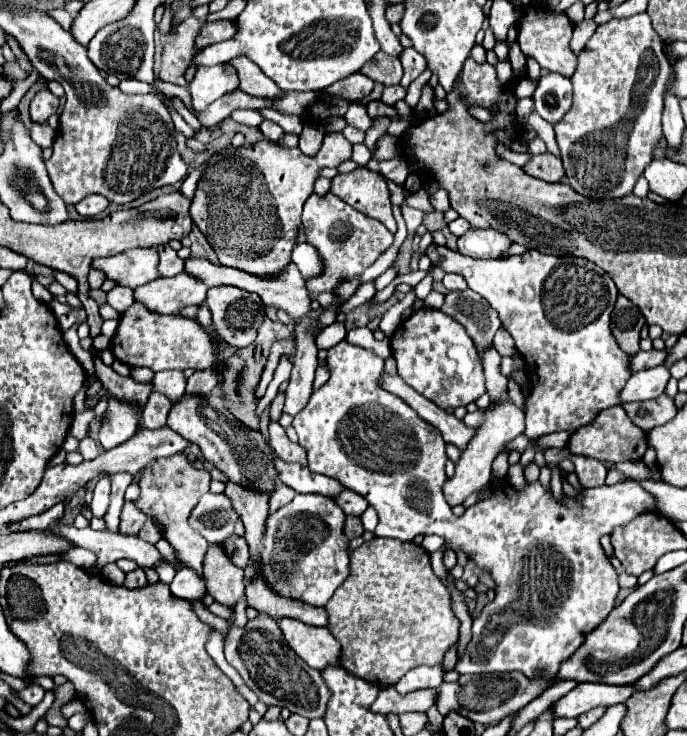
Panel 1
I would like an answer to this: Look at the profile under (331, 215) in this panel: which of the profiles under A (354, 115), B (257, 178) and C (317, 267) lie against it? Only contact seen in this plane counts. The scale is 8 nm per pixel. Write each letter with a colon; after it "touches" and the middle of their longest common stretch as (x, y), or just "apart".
A: apart
B: touches (302, 209)
C: touches (320, 257)

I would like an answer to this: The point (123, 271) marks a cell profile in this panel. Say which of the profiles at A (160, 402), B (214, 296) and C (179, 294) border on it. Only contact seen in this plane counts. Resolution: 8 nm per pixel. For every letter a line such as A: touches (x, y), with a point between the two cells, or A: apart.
A: apart
B: apart
C: touches (145, 283)

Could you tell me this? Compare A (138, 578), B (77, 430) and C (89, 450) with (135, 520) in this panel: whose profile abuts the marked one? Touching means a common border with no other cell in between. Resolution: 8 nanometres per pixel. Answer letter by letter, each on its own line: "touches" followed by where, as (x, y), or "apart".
A: apart
B: apart
C: apart

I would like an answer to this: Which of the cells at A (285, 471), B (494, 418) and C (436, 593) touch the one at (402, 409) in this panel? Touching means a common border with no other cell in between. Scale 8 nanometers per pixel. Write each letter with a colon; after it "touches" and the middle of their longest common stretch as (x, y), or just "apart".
A: touches (326, 476)
B: touches (445, 497)
C: touches (394, 538)

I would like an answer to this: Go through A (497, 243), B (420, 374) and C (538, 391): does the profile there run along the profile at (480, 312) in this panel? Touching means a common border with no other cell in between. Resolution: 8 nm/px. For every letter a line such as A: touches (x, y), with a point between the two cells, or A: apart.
A: apart
B: touches (463, 326)
C: touches (488, 303)

